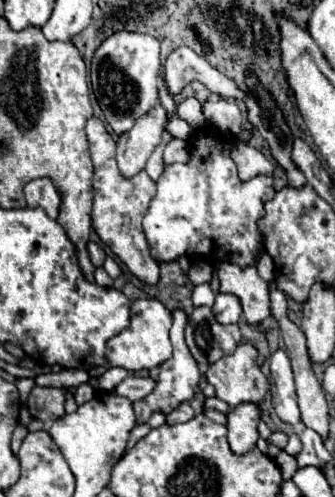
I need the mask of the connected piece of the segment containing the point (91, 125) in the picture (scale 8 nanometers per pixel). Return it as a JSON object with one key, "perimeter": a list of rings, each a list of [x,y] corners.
{"perimeter":[[[88,119],[86,131],[90,139],[90,155],[94,167],[92,227],[102,243],[108,245],[140,281],[154,285],[158,283],[158,265],[150,255],[150,247],[142,229],[142,219],[148,211],[152,197],[156,195],[156,183],[146,175],[146,171],[140,171],[132,179],[124,179],[120,175],[116,165],[116,143],[100,119]]]}

